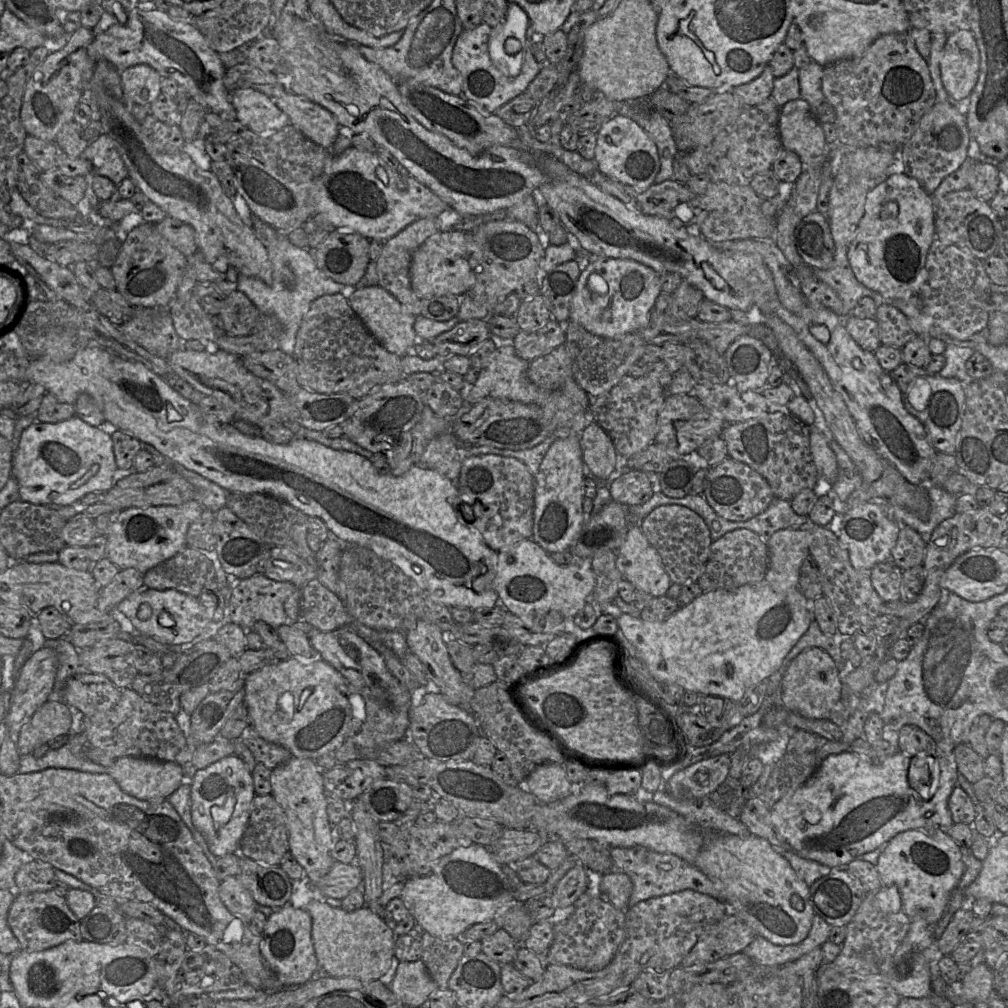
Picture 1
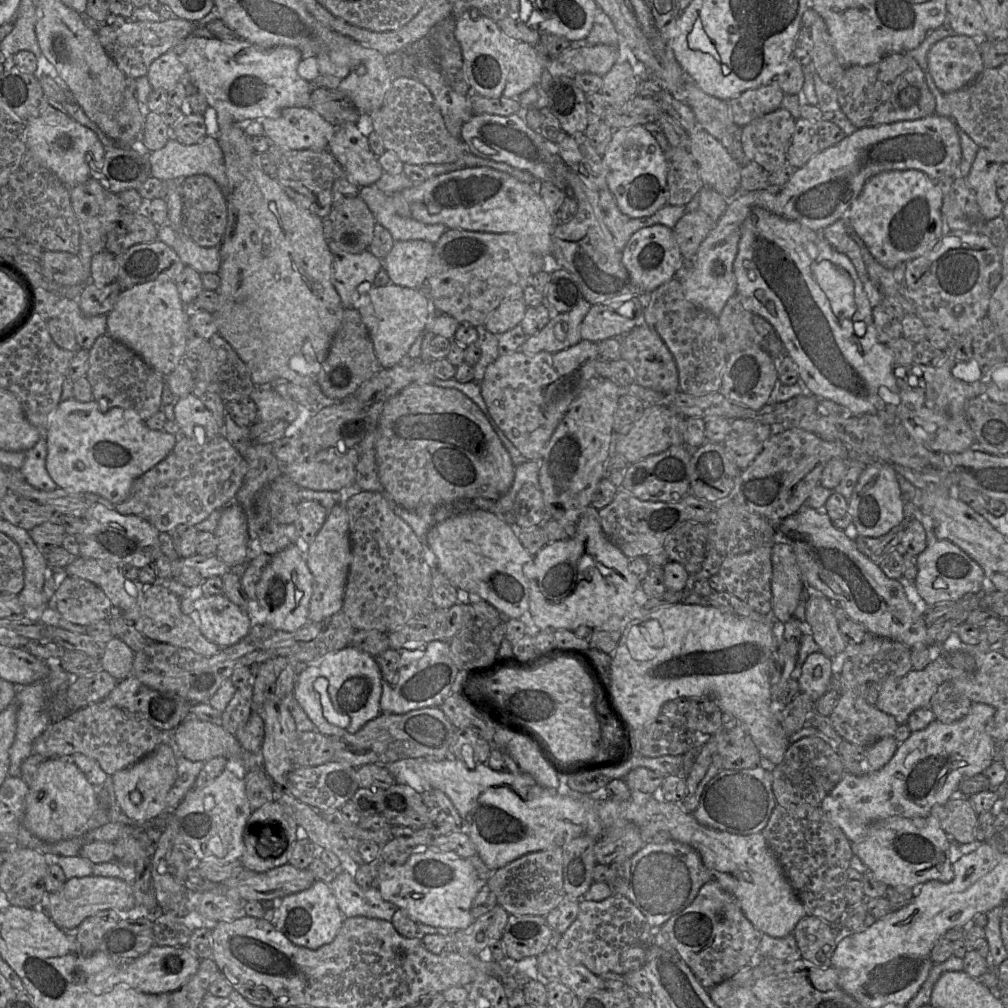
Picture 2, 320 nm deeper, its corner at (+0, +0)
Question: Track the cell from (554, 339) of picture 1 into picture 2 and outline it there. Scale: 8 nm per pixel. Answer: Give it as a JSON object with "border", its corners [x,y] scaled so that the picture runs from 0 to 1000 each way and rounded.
{"border":[[[620,290],[594,302],[588,302],[576,322],[577,338],[595,339],[616,335],[632,322],[639,321],[639,309],[645,290]]]}

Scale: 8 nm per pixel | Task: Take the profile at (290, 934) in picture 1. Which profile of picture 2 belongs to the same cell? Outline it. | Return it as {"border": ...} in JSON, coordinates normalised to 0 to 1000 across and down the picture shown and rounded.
{"border":[[[313,873],[307,881],[285,888],[276,894],[271,917],[291,937],[313,942],[328,936],[342,913],[333,891],[324,877]]]}

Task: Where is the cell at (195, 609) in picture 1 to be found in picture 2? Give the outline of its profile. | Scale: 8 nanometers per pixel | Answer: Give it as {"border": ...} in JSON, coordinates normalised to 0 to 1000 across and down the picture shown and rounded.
{"border":[[[223,589],[195,592],[187,610],[207,636],[220,643],[239,636],[251,622],[243,603],[231,598]]]}

